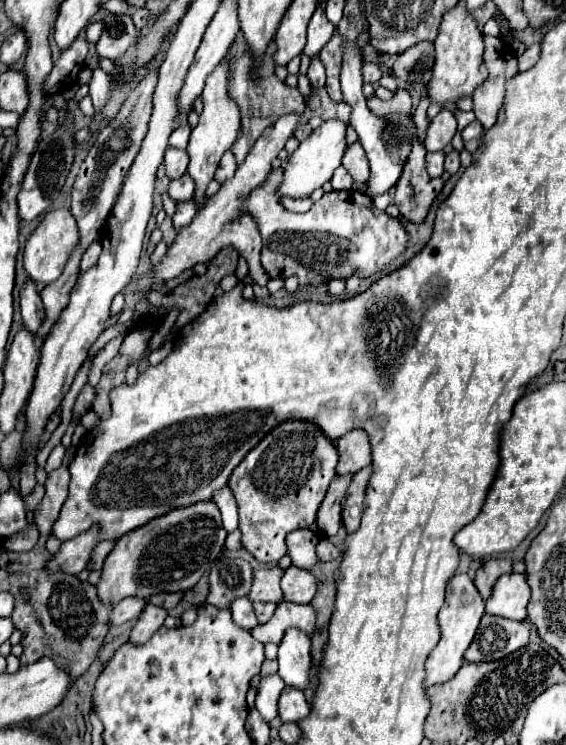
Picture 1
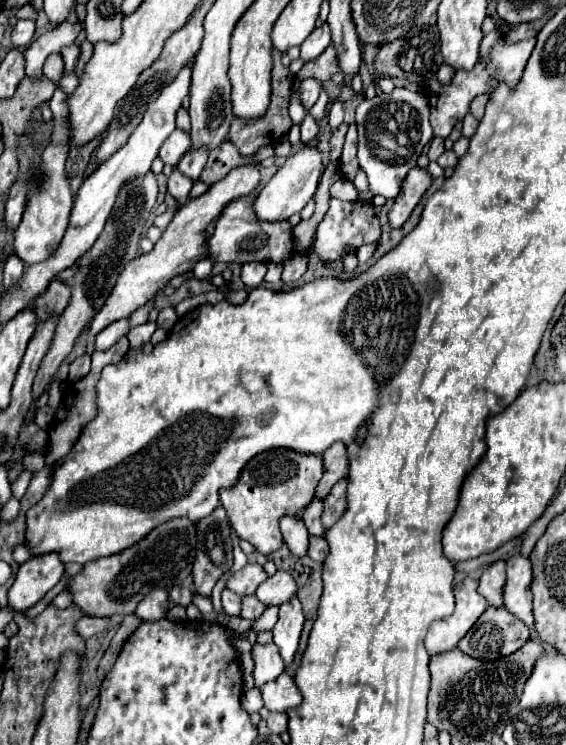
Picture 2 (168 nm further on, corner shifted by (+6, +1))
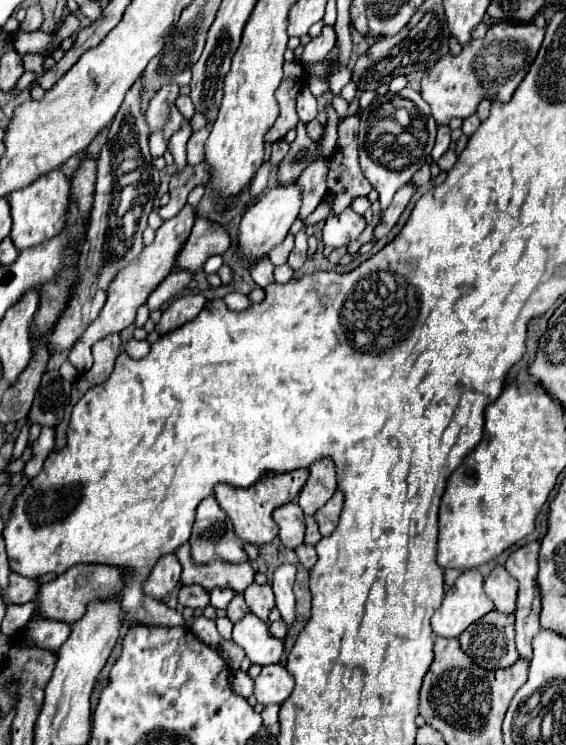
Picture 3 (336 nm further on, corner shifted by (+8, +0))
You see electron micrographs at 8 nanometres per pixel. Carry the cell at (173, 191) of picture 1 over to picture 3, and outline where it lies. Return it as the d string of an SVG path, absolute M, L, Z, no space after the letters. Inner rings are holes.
M200 129L192 133L188 141L188 165L198 165L204 161L204 145L206 145L208 133L210 133L208 129Z

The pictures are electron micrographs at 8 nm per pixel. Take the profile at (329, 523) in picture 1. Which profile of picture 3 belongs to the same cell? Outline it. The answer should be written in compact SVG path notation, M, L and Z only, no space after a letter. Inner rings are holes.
M306 517L306 539L304 541L310 543L310 545L316 545L320 539L322 539L322 535L318 531L318 525L316 525L314 517Z

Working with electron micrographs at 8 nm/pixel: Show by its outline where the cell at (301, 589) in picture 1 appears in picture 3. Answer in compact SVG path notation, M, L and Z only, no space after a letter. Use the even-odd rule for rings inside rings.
M270 583L248 585L248 589L244 591L244 599L246 599L250 611L256 613L256 617L260 617L262 621L268 621L268 613L274 607L274 593L272 593Z

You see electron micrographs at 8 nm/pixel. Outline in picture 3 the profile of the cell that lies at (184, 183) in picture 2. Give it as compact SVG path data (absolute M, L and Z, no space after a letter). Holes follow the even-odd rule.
M188 121L182 125L182 129L178 133L172 135L172 139L168 141L168 151L174 157L174 167L176 173L182 173L182 167L186 167L186 141L190 139L192 131L188 127Z

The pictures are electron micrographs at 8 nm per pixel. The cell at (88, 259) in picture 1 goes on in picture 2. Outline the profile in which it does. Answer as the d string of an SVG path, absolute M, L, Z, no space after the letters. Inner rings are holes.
M54 280L50 284L50 290L36 298L36 310L34 312L36 312L38 320L60 316L64 312L64 308L68 306L68 298L70 298L70 288L66 288L64 282Z

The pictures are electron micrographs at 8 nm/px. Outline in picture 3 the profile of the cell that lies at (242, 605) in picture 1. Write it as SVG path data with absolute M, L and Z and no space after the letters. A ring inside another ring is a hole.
M214 589L210 591L210 605L216 609L226 609L226 605L232 601L234 591L232 589Z

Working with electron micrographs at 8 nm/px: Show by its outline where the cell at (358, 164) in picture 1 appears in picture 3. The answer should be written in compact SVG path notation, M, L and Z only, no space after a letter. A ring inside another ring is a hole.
M358 115L346 117L338 127L336 153L328 163L328 191L344 199L370 193L370 183L366 181L358 165Z

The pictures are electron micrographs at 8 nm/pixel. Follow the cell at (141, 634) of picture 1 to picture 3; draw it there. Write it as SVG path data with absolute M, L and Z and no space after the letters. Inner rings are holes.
M174 553L164 555L154 565L150 577L146 579L144 589L142 589L144 595L150 595L150 597L162 601L172 591L172 587L178 585L180 573L182 573L182 567L180 567L180 561L176 559L176 555Z

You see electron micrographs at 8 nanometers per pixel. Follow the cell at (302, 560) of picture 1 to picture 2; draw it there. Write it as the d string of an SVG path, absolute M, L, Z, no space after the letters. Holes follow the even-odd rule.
M284 516L280 520L280 530L284 536L284 542L288 544L290 552L296 556L304 556L308 550L308 532L304 528L304 522L300 516Z

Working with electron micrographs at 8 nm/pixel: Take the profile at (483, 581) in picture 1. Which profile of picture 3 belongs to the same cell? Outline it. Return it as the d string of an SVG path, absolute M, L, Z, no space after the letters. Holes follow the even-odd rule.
M496 565L484 581L484 593L494 601L494 609L500 613L512 613L516 607L518 581L506 573L504 565Z

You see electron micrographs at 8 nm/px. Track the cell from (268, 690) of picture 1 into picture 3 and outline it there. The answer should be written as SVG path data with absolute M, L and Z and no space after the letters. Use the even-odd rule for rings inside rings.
M248 613L234 625L232 637L246 651L246 657L254 665L276 665L282 659L284 643L272 637L268 625L254 613Z

